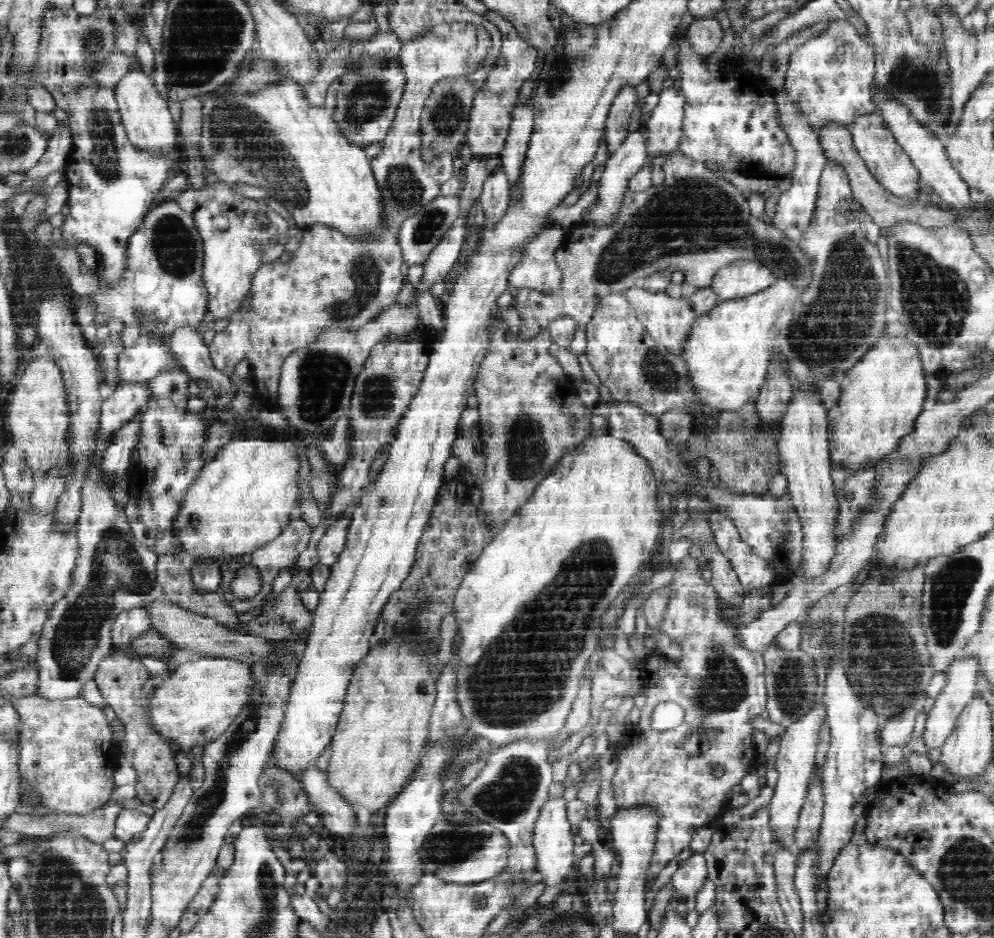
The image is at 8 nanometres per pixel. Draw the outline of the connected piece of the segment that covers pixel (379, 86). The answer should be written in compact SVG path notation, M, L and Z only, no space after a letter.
M370 59L354 72L339 77L336 106L331 112L332 123L346 141L365 148L374 142L383 141L398 108L406 79L400 62L380 67L378 61Z

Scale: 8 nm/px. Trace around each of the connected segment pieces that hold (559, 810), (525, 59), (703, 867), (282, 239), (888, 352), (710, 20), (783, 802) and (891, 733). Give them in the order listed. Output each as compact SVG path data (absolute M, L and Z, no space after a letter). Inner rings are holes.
M548 799L541 808L540 816L535 820L532 847L535 856L535 869L540 875L540 882L546 887L555 887L567 880L568 874L576 868L574 858L574 837L571 824L566 820L566 803L562 799Z
M489 11L486 15L501 33L501 49L494 65L488 72L482 88L476 93L469 112L468 130L464 140L468 143L473 157L476 159L498 156L504 148L508 136L513 114L517 107L518 92L522 84L532 76L534 72L538 52L526 43L500 13Z
M693 853L688 860L681 863L669 883L675 894L684 900L694 898L709 879L707 861L702 853Z
M207 174L203 186L194 188L191 183L188 183L186 190L183 190L182 194L176 198L180 207L192 215L192 222L203 243L203 280L208 288L211 302L208 306L210 309L208 310L208 320L232 315L245 298L245 294L249 292L249 285L252 283L256 270L262 264L280 259L285 252L284 248L286 248L288 240L290 240L288 220L268 208L266 198L252 199L240 194L238 188L242 188L242 184L247 184L242 177L224 179L224 177L213 177L213 175ZM256 210L262 210L269 217L271 223L266 230L256 224L256 219L254 219Z
M882 336L858 359L856 364L842 374L841 394L836 404L829 408L827 435L832 467L862 468L872 461L890 456L897 450L901 440L915 431L915 420L922 412L922 404L927 395L920 355L905 336Z
M712 15L697 18L689 29L688 39L693 42L695 52L705 57L712 54L726 36L720 22Z
M821 702L810 714L806 714L800 722L796 722L789 726L790 730L786 732L786 736L781 738L780 749L777 754L775 763L776 771L780 774L771 805L771 824L774 835L779 836L784 844L791 848L791 840L793 832L796 828L796 818L802 803L807 794L807 781L811 776L817 752L817 737L819 728L825 721L825 710L821 707Z
M919 709L909 710L902 716L881 721L877 730L877 738L883 752L888 748L902 748L904 751L912 742L918 711Z

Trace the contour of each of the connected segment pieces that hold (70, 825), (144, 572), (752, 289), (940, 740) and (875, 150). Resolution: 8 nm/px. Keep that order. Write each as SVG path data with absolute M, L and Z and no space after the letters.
M108 801L105 805L100 806L100 808L86 810L86 812L53 812L41 817L16 812L7 820L5 828L15 830L16 832L25 832L28 839L49 839L51 836L60 833L76 832L79 835L85 836L88 840L91 840L91 843L102 846L107 839L114 836L116 819L120 813L126 810L128 809L126 809L122 803Z
M100 456L91 466L90 478L83 492L83 512L75 530L78 550L70 584L64 596L60 596L48 610L36 640L38 652L35 661L39 677L34 693L44 701L79 696L82 685L94 678L104 657L113 653L110 634L116 615L163 597L156 580L158 555L134 538L127 517L114 507L111 492L102 489L102 483L98 481L98 462Z
M743 262L720 268L709 288L721 301L742 299L767 290L775 283L772 274L756 262Z
M960 658L953 661L947 671L947 683L941 690L941 693L937 696L935 704L927 716L926 730L923 733L925 754L930 754L930 750L941 748L944 742L951 736L951 733L955 730L956 720L971 700L978 695L976 686L977 674L976 663L972 662L972 659Z
M872 110L856 112L848 118L847 129L852 133L855 149L866 161L869 171L885 188L904 198L914 197L920 192L920 176L911 158L897 144L895 135L885 124L885 119Z

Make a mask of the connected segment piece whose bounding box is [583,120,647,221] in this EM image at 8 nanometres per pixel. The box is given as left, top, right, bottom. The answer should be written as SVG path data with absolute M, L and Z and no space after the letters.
M644 120L634 132L627 131L624 140L616 146L605 164L596 206L583 214L586 221L608 220L620 206L620 196L627 190L628 180L644 166L647 152L647 121Z

